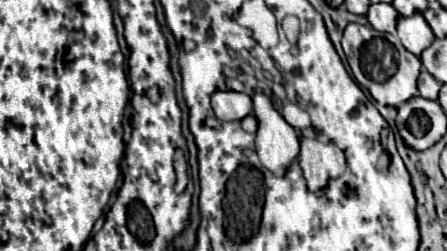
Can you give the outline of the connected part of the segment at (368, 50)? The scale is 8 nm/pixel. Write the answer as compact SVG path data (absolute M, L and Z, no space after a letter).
M347 25L343 33L343 51L349 61L355 81L365 87L379 105L399 107L417 95L417 77L421 73L421 59L401 45L395 35L379 33L369 25Z

